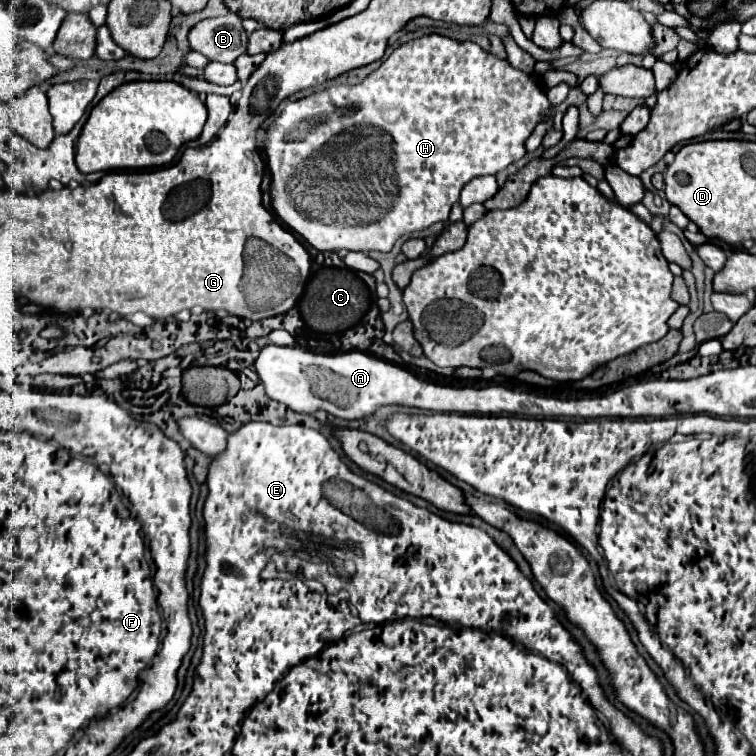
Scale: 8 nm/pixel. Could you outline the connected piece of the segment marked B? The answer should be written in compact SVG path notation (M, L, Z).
M237 13L199 21L189 31L193 51L203 53L209 61L233 63L247 51L247 33Z

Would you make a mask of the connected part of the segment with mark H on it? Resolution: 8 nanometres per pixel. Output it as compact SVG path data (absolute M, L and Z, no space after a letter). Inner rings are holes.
M425 35L395 49L363 83L329 85L285 105L281 115L275 117L273 125L265 129L267 145L261 147L265 165L271 173L271 207L291 231L295 231L317 251L337 253L343 249L375 249L387 253L401 235L427 229L437 221L447 221L451 205L459 199L465 183L481 175L497 175L507 165L519 161L525 155L525 139L533 133L535 125L543 121L543 113L549 109L551 103L533 75L511 67L509 61L485 53L471 41L459 43L441 35ZM351 125L375 125L375 129L391 133L391 141L395 141L395 185L399 185L399 197L395 195L395 205L387 209L387 217L379 217L379 221L371 221L371 225L323 225L323 221L311 221L307 213L299 213L299 209L295 209L299 199L291 201L291 193L287 193L287 181L295 177L295 169L299 169L299 165L303 165L311 153L319 153L319 149L323 149L331 137L339 137L339 133L343 133L343 129L351 129Z

